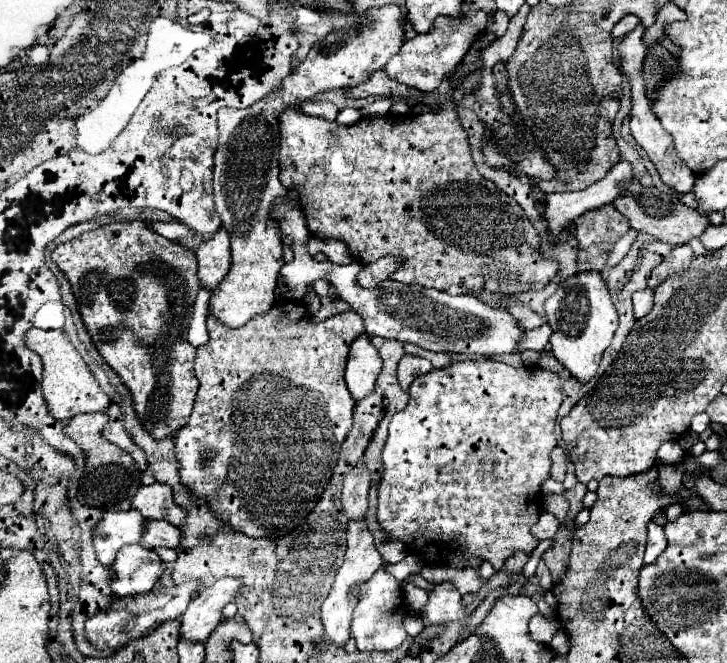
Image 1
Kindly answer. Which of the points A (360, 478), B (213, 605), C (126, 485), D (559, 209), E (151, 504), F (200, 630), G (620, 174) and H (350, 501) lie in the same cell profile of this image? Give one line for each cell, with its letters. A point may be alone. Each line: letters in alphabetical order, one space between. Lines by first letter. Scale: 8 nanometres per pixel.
A H
B F
C
D G
E

